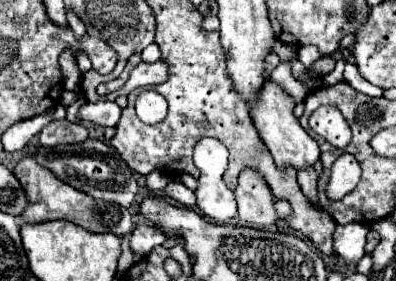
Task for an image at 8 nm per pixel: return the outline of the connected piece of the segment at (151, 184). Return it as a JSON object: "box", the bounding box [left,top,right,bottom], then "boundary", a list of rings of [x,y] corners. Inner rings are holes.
{"box":[145,169,169,195],"boundary":[[[157,169],[157,171],[153,171],[153,173],[149,173],[149,175],[147,175],[145,185],[147,185],[149,193],[151,193],[151,195],[155,195],[157,191],[163,191],[163,189],[165,189],[167,181],[169,181],[169,179],[167,179],[167,177]]]}

